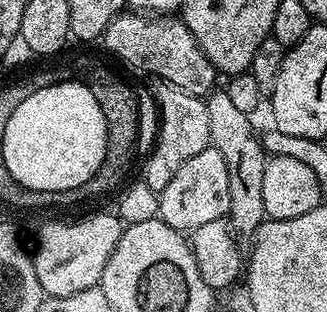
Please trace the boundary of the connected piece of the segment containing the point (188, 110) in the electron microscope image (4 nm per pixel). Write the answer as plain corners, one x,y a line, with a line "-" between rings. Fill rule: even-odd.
164,81
156,85
158,87
154,89
153,95
157,98
161,124
157,127
157,140
154,141
153,148
150,149
149,156
141,167
139,179
150,189
160,193
167,189
169,182
175,178
175,173
179,173
179,168
186,161
191,161
191,157
196,157
198,153
203,153
203,149
210,147
212,139
208,105
202,96
192,95

